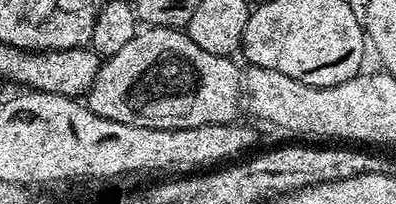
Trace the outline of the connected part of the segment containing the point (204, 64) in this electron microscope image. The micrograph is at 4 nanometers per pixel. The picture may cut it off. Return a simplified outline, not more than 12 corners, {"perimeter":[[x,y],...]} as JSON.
{"perimeter":[[144,27],[86,104],[130,127],[233,123],[242,69]]}

